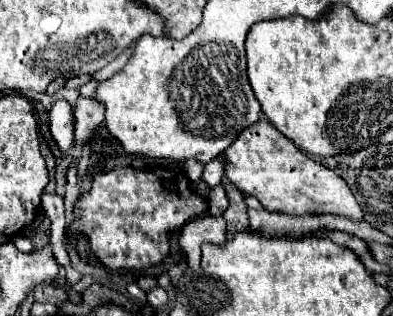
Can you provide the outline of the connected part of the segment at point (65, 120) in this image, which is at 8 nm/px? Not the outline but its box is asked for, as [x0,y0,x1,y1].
[48,100,74,152]

